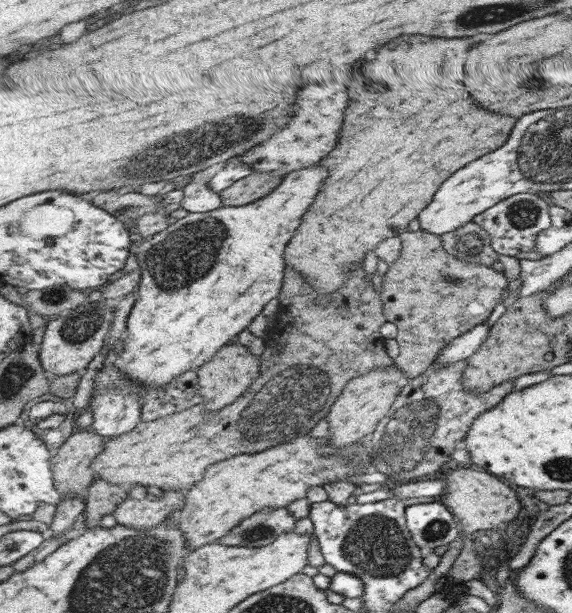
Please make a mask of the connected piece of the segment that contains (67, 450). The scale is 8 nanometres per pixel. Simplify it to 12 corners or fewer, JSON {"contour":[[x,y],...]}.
{"contour":[[75,430],[52,455],[54,484],[87,498],[110,438]]}

